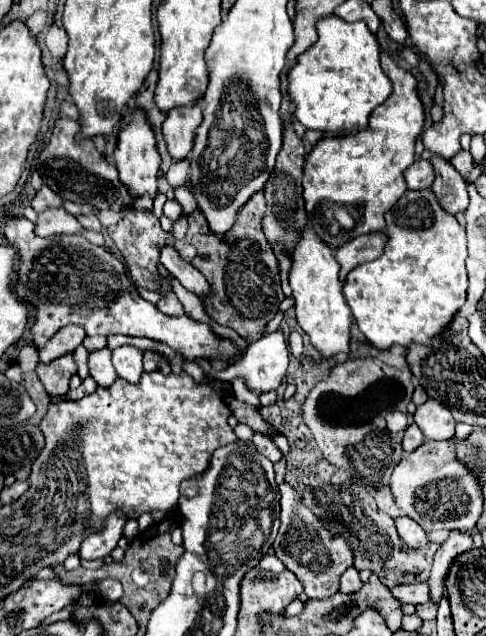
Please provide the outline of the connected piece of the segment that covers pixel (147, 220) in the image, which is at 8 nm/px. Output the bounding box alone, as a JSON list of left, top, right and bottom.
[108,211,196,289]

